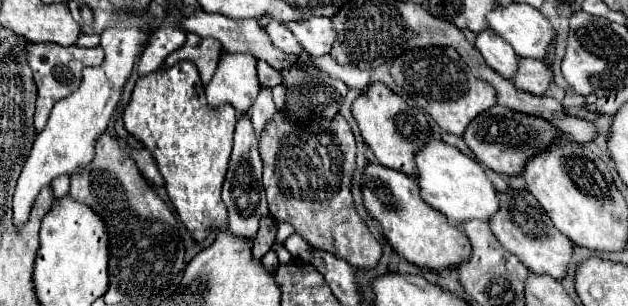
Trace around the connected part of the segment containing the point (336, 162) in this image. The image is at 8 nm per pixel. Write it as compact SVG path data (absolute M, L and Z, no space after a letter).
M277 113L267 125L259 149L271 215L291 223L313 247L331 253L341 249L345 257L363 257L363 267L375 267L381 257L381 245L357 215L349 193L355 169L355 139L347 121L337 115L335 119L313 123L309 129L297 129L283 113Z

